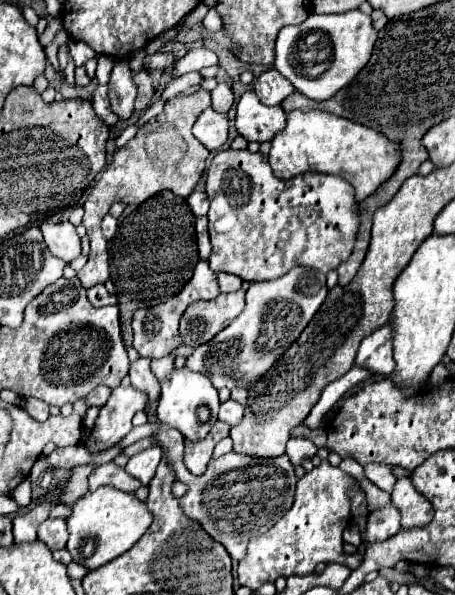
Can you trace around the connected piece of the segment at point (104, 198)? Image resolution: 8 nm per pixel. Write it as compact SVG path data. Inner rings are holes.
M198 90L190 96L174 96L166 102L164 110L156 118L146 122L126 146L116 148L112 164L102 172L100 180L96 182L96 186L92 188L90 196L84 202L82 224L88 230L90 256L88 264L78 272L78 278L86 288L104 284L110 278L108 242L102 234L101 222L114 202L138 206L140 202L152 198L162 190L172 190L182 198L194 192L206 168L208 148L200 140L196 140L196 136L192 134L192 126L198 114L208 106L210 106L210 92L206 90ZM180 138L184 138L184 146L180 146Z

